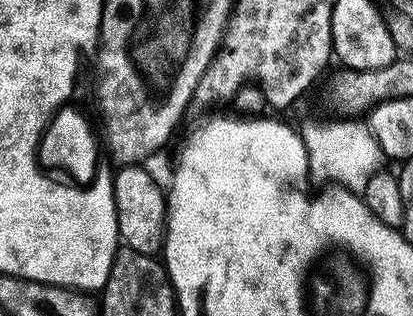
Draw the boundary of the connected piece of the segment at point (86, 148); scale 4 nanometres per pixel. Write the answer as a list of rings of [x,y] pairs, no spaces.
[[[75,98],[60,99],[60,103],[50,108],[51,121],[41,122],[32,147],[37,151],[36,168],[39,171],[52,173],[57,167],[68,174],[66,176],[68,186],[77,187],[79,191],[92,191],[92,187],[98,186],[100,179],[112,177],[114,171],[104,159],[105,164],[100,160],[100,151],[96,148],[96,135],[92,132],[91,125],[84,120],[84,115],[76,102]]]

